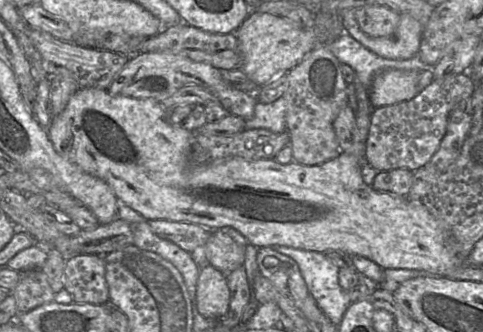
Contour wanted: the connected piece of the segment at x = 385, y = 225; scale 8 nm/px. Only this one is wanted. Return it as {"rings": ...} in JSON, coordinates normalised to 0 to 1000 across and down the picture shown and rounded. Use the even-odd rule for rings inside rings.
{"rings":[[[172,265],[161,268],[145,295],[137,325],[122,346],[110,352],[95,395],[114,452],[126,470],[157,494],[172,515],[217,545],[244,599],[253,602],[302,663],[391,669],[435,693],[478,684],[499,702],[516,735],[532,747],[580,738],[663,762],[700,756],[725,771],[741,768],[754,774],[778,792],[791,810],[861,810],[899,831],[930,834],[959,801],[944,765],[942,732],[917,672],[903,660],[880,617],[849,596],[849,590],[787,578],[760,557],[749,536],[747,488],[735,470],[706,458],[689,479],[646,500],[613,488],[582,494],[569,479],[509,482],[503,476],[478,476],[437,491],[422,503],[398,506],[391,494],[391,467],[404,398],[358,377],[348,358],[348,334],[331,307],[319,298],[282,298],[255,286],[234,286],[224,271]]]}

